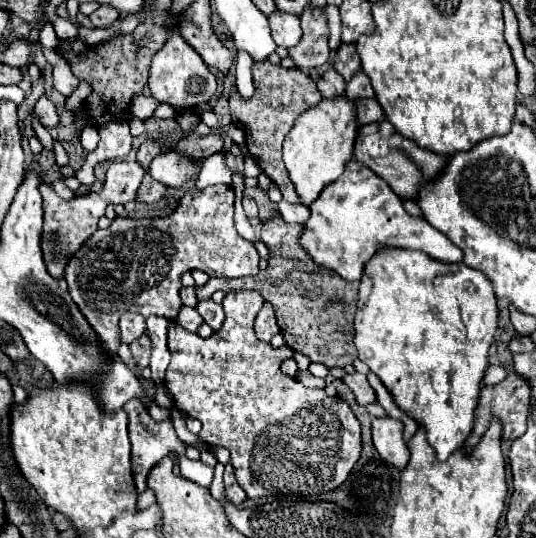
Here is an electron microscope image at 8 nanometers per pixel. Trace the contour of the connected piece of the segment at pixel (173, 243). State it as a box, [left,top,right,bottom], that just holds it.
[65,185,259,357]

